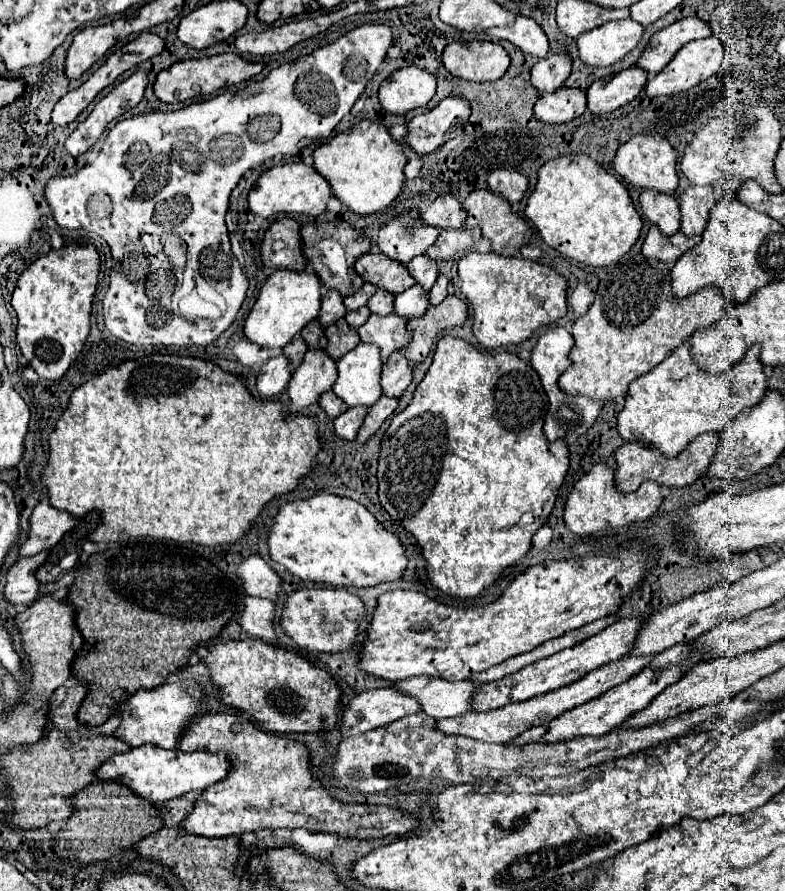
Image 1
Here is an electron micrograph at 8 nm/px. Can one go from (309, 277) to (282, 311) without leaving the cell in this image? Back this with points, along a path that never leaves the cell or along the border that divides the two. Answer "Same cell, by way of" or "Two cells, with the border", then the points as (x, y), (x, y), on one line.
Same cell, by way of (307, 303)

